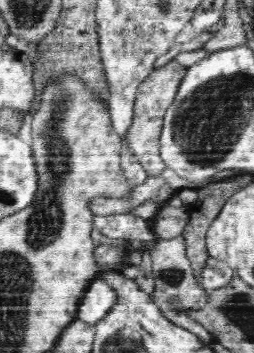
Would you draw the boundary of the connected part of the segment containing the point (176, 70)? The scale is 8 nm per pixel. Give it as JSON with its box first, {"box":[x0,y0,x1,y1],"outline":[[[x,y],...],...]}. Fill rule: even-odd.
{"box":[126,60,187,177],"outline":[[[171,60],[162,67],[154,68],[144,80],[144,83],[138,86],[138,91],[136,91],[132,125],[129,127],[126,140],[128,140],[130,148],[132,148],[132,152],[136,154],[137,160],[141,162],[144,171],[150,177],[154,177],[155,174],[161,174],[167,168],[159,155],[158,139],[162,131],[164,115],[173,104],[180,82],[186,72],[187,67]]]}

